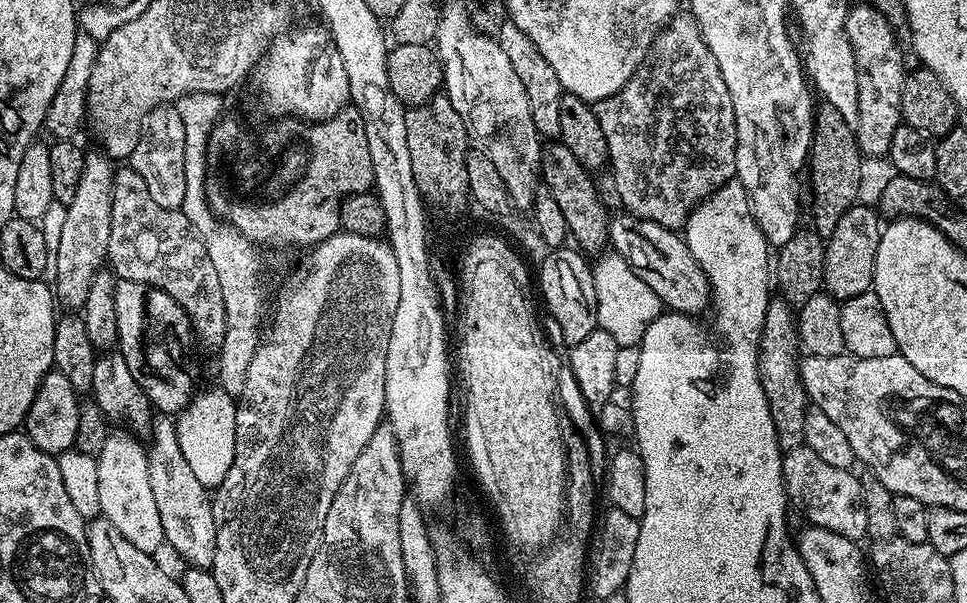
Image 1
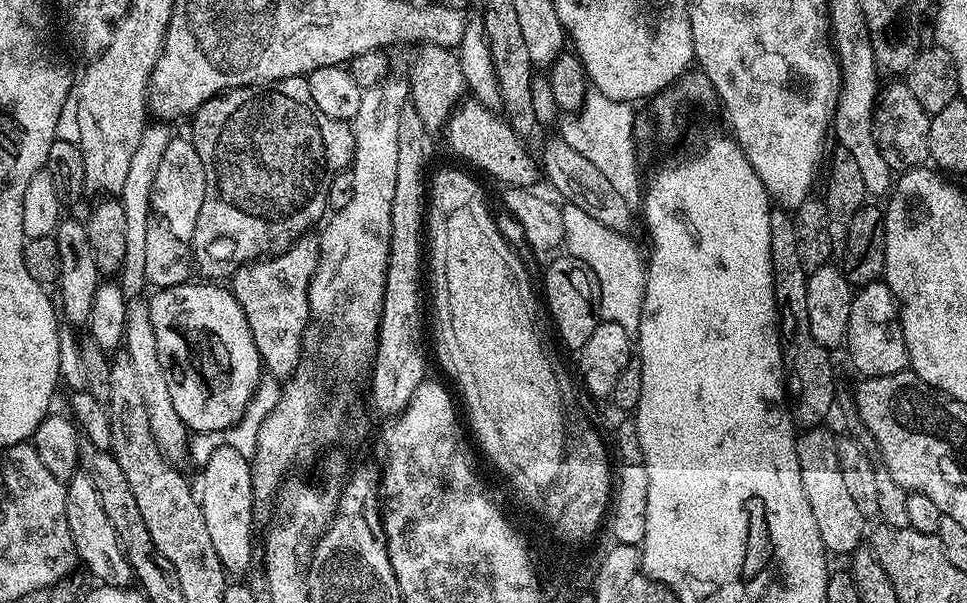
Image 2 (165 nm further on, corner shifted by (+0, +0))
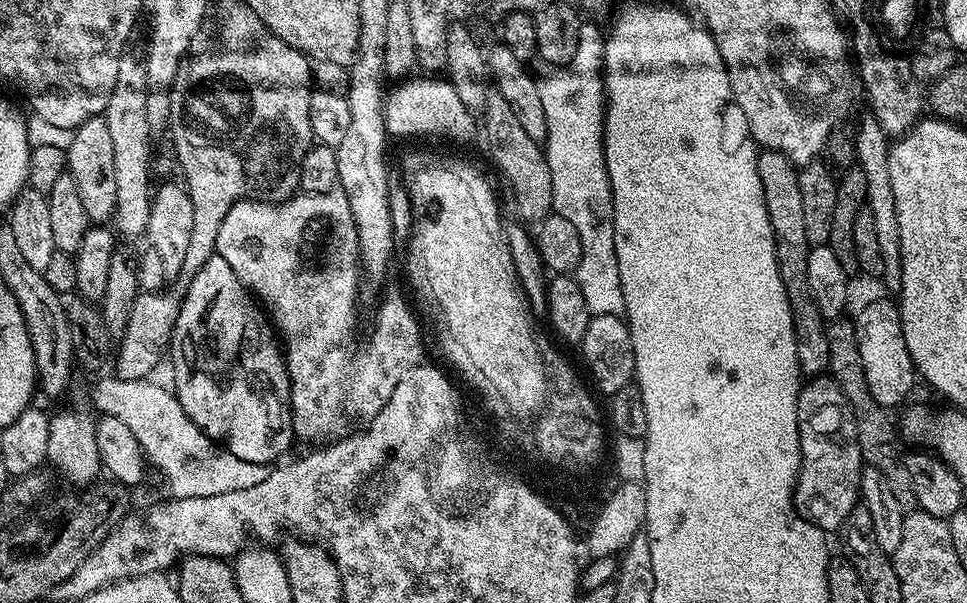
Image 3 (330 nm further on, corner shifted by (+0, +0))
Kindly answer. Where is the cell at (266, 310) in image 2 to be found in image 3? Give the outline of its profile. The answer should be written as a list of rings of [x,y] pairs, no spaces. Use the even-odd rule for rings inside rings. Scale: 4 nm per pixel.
[[[342,190],[293,194],[278,204],[240,200],[218,226],[215,255],[226,258],[226,266],[238,274],[238,282],[264,303],[263,311],[282,341],[290,382],[292,434],[297,441],[312,444],[308,446],[319,445],[319,440],[335,442],[367,425],[390,402],[390,394],[402,382],[402,374],[425,359],[421,322],[412,308],[406,310],[396,298],[379,301],[372,344],[365,346],[357,368],[355,358],[348,353],[348,339],[356,328],[356,291],[362,281],[362,265],[354,214],[350,214],[350,202]]]

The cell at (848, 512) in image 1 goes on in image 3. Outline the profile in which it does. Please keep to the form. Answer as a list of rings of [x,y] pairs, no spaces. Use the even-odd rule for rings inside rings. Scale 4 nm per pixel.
[[[817,374],[801,387],[798,434],[800,472],[796,476],[794,507],[804,519],[824,529],[825,533],[835,533],[844,527],[846,518],[858,507],[862,457],[852,407],[831,375]]]

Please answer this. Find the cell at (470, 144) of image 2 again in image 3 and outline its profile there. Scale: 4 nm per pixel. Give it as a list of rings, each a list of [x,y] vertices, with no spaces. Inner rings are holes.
[[[408,78],[397,83],[393,91],[387,93],[384,104],[384,127],[389,137],[396,136],[441,136],[444,140],[457,140],[464,144],[478,132],[478,120],[474,112],[463,104],[452,83],[447,79]]]

